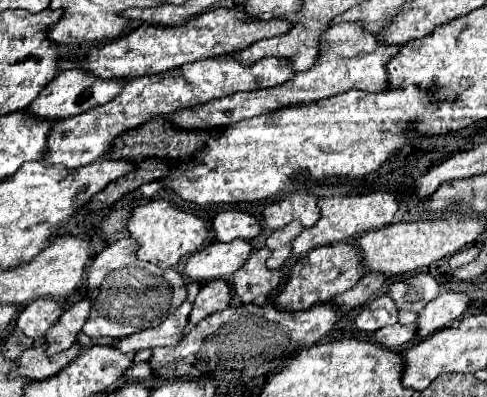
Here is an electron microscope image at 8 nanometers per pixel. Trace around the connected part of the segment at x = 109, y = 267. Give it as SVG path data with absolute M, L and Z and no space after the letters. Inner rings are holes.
M126 237L112 243L110 247L106 247L102 253L94 257L86 279L86 297L92 303L92 311L82 331L90 337L118 339L118 337L126 337L130 333L142 331L144 327L160 325L168 315L172 315L172 311L176 311L176 307L180 307L180 303L186 299L186 281L184 281L184 275L180 275L176 269L160 269L152 263L144 263L136 259L136 245L132 245L130 237Z

